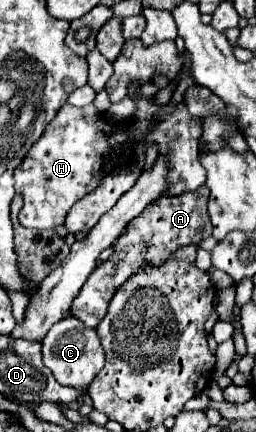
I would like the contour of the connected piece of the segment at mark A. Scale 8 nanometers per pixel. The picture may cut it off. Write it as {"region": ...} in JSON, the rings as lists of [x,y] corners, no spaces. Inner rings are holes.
{"region":[[[201,186],[199,190],[195,190],[191,194],[183,194],[179,198],[161,196],[155,202],[151,202],[151,206],[147,206],[147,210],[143,210],[143,214],[139,214],[135,220],[129,222],[127,230],[113,244],[113,250],[115,250],[113,256],[107,262],[99,264],[91,272],[91,276],[83,284],[81,292],[73,300],[71,314],[75,318],[79,318],[85,326],[95,328],[99,324],[99,320],[105,316],[107,304],[113,298],[115,290],[131,274],[135,274],[139,270],[139,266],[145,266],[145,262],[161,264],[177,248],[187,246],[187,244],[199,244],[201,240],[209,238],[211,236],[211,220],[207,214],[207,198],[209,198],[209,190],[207,190],[207,186]]]}

